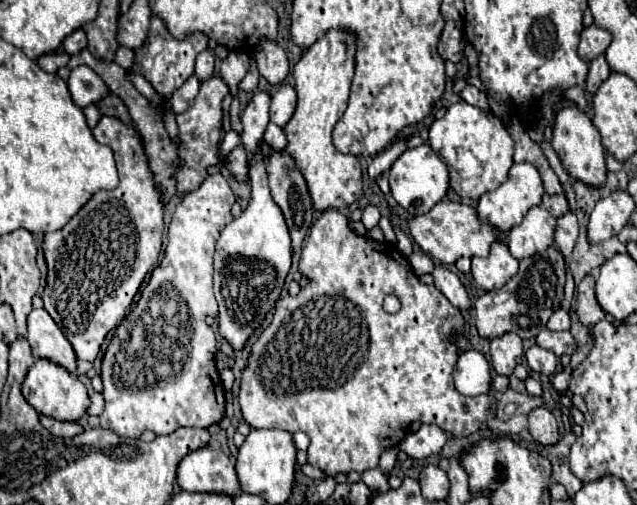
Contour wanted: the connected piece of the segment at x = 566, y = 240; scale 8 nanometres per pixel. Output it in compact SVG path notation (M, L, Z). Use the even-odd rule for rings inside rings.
M569 211L567 215L559 217L557 219L557 233L555 233L555 245L557 249L561 251L561 255L565 257L567 265L571 263L571 251L575 247L575 241L577 241L577 231L579 231L579 225L577 225L577 217L573 217L573 213Z

